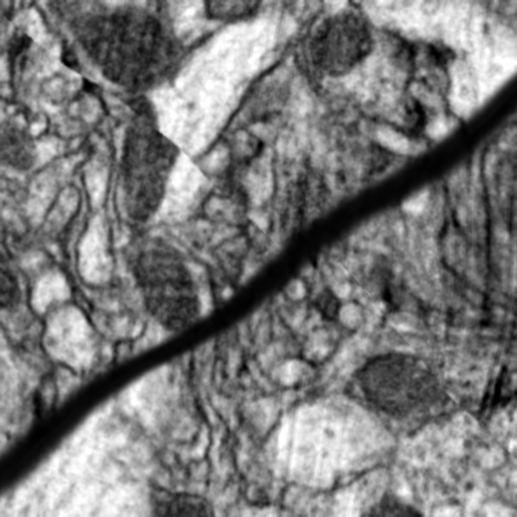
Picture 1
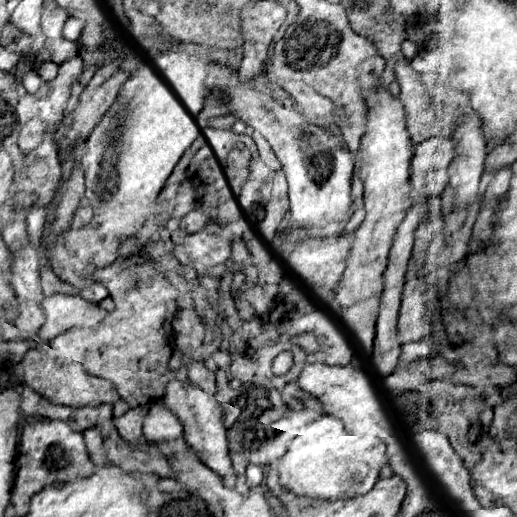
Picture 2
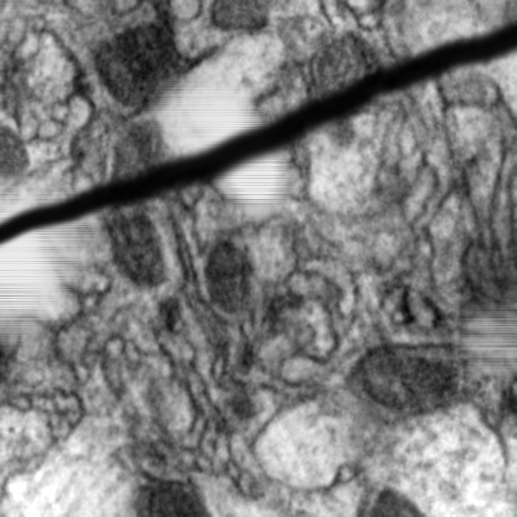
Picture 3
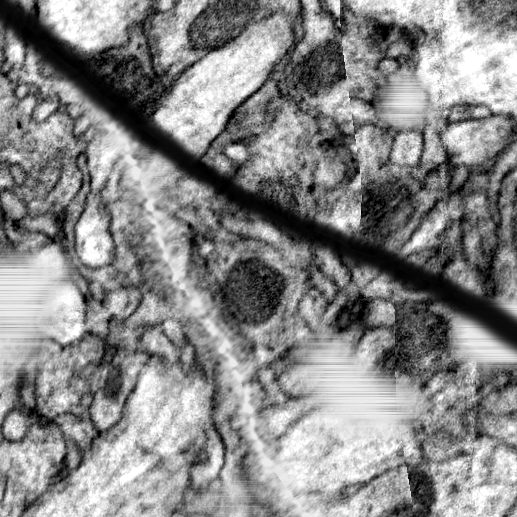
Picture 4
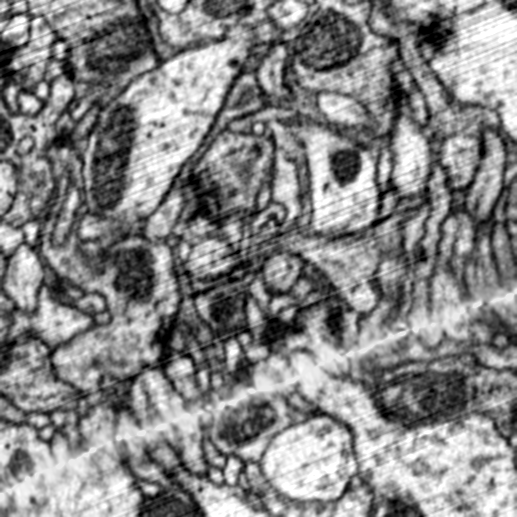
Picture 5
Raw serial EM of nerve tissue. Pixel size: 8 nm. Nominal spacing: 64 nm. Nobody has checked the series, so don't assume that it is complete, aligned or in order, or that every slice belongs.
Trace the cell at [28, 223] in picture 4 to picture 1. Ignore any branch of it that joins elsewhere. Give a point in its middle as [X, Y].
[52, 246]

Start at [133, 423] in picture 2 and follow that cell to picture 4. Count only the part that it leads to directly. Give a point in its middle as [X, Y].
[118, 381]

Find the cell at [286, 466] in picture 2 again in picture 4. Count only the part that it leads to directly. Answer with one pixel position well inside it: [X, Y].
[344, 444]

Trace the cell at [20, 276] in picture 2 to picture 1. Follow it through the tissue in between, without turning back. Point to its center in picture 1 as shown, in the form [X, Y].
[53, 287]

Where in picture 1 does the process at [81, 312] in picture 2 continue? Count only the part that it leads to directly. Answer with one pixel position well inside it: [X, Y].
[70, 338]

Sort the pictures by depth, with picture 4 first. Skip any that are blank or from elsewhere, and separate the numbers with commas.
4, 1, 3, 5, 2

